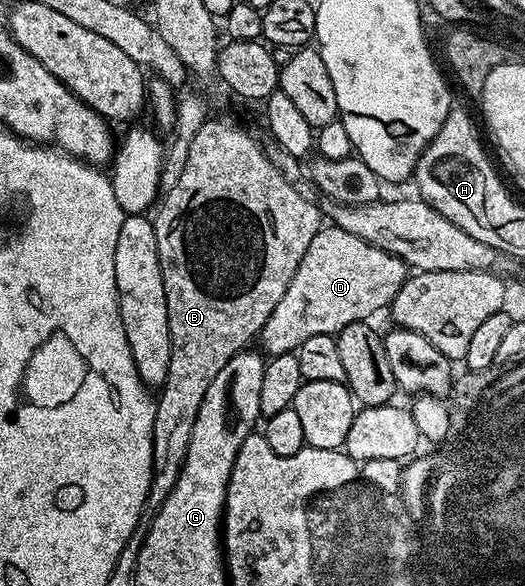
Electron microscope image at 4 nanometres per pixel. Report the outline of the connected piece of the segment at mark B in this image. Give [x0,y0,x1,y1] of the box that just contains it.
[146,118,324,509]

